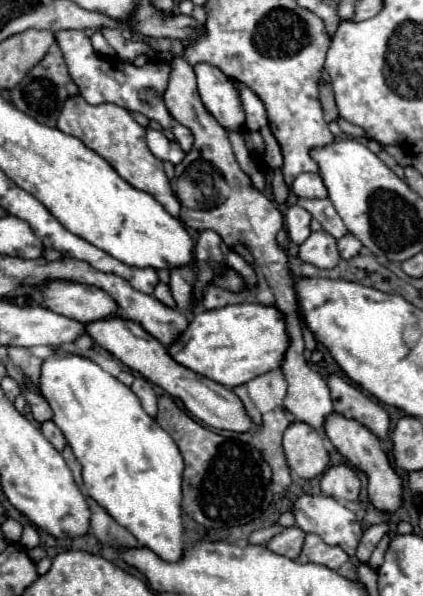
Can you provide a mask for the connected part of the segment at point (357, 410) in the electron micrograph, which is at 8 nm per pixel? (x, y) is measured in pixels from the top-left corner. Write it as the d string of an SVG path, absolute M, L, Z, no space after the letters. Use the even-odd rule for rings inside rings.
M329 375L327 383L331 387L331 399L335 411L345 417L353 417L361 421L367 429L371 429L377 437L387 441L387 445L391 447L391 439L387 437L389 415L385 413L385 409L381 409L373 399L365 397L357 387L349 385L337 375Z

